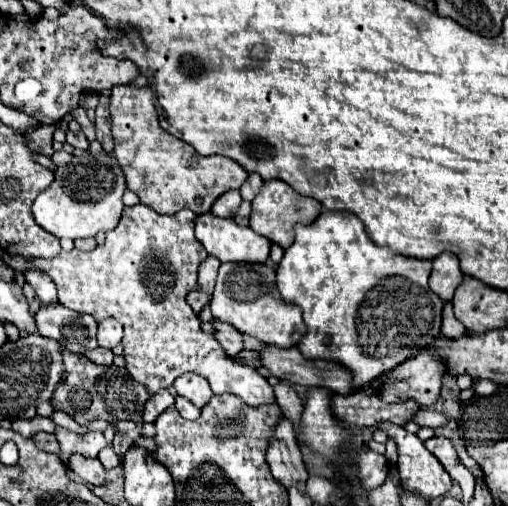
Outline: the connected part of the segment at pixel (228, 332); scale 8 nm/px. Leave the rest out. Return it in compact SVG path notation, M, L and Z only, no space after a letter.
M212 321L214 323L214 327L216 327L216 339L220 341L220 345L224 347L224 351L228 353L228 357L232 357L232 359L236 359L238 357L238 353L244 349L244 345L242 345L242 333L238 333L234 327L230 327L228 323L222 323L222 321Z

